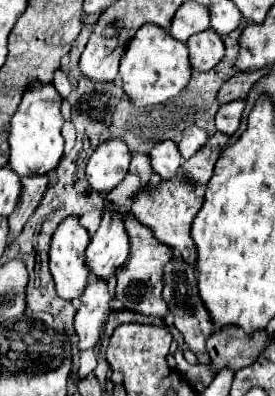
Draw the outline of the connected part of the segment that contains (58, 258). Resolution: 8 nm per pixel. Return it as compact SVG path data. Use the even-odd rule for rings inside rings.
M79 216L65 218L53 234L49 268L55 288L65 300L79 298L89 280L89 268L85 264L87 242L89 232L79 224Z

